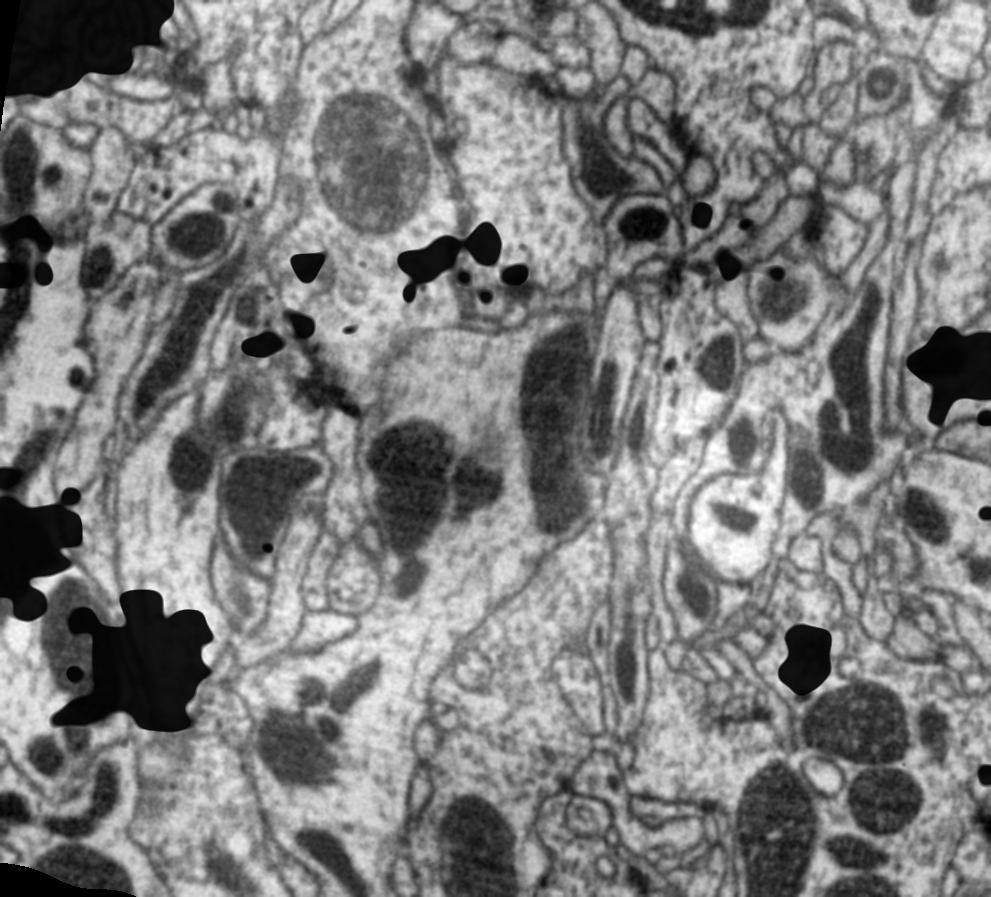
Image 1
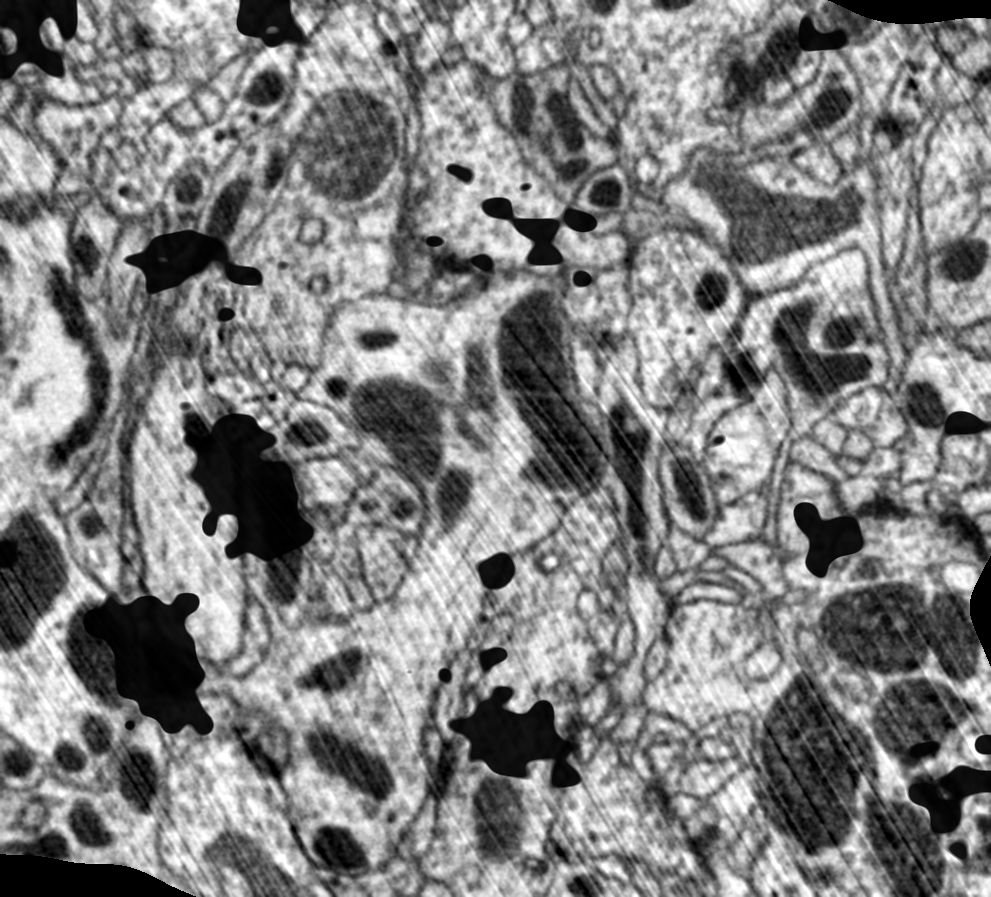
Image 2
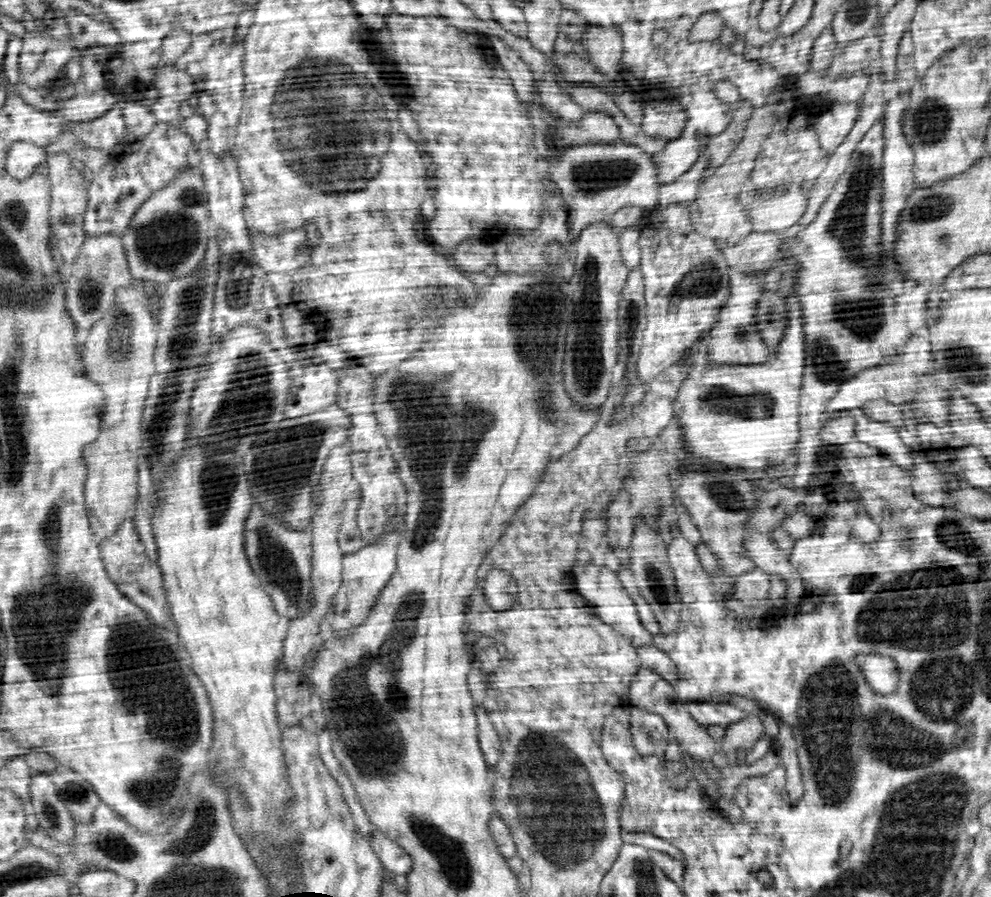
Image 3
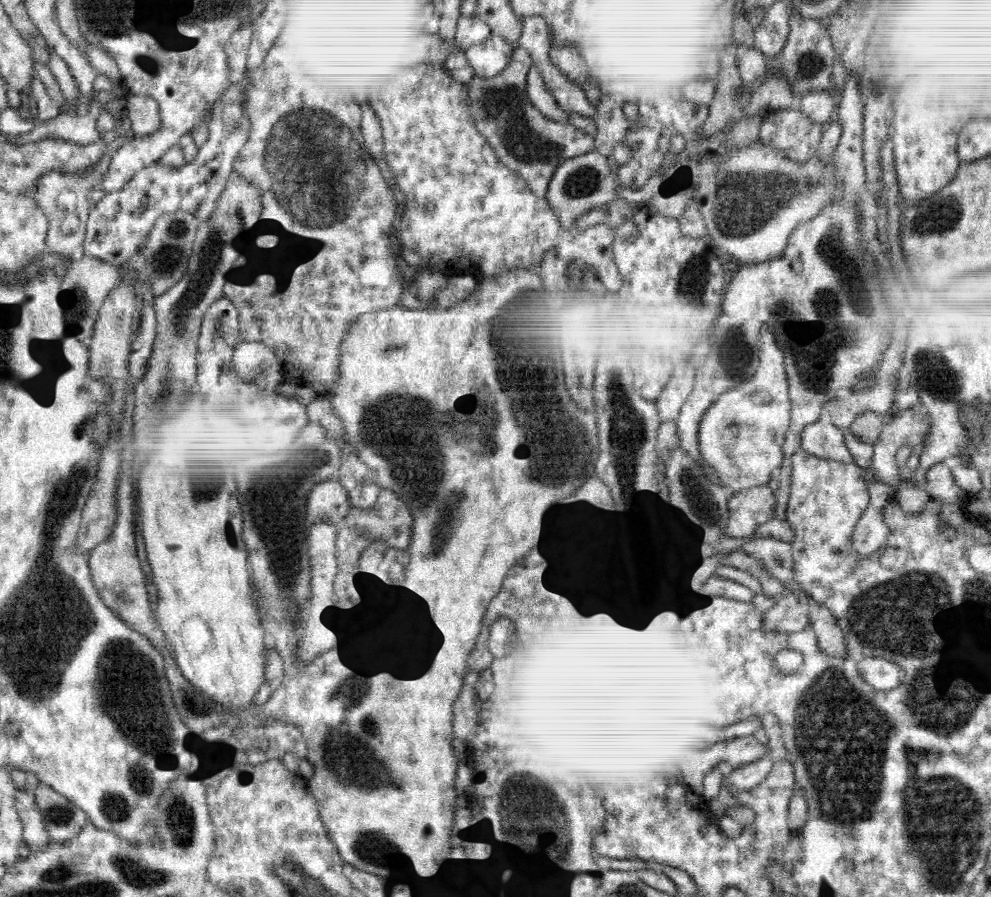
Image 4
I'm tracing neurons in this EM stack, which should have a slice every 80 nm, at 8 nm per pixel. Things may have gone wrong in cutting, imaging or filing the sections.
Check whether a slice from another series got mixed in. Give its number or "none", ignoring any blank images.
none

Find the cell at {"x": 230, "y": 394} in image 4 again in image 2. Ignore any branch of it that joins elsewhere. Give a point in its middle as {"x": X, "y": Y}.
{"x": 263, "y": 407}

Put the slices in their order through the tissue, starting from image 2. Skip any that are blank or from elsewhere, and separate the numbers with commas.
2, 4, 1, 3

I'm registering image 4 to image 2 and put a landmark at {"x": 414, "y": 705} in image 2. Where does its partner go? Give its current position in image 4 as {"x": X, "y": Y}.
{"x": 427, "y": 712}

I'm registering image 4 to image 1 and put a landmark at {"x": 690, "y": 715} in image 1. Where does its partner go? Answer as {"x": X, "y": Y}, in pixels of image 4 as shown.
{"x": 724, "y": 636}

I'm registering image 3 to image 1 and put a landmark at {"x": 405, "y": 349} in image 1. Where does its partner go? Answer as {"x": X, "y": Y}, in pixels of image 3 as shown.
{"x": 391, "y": 297}

